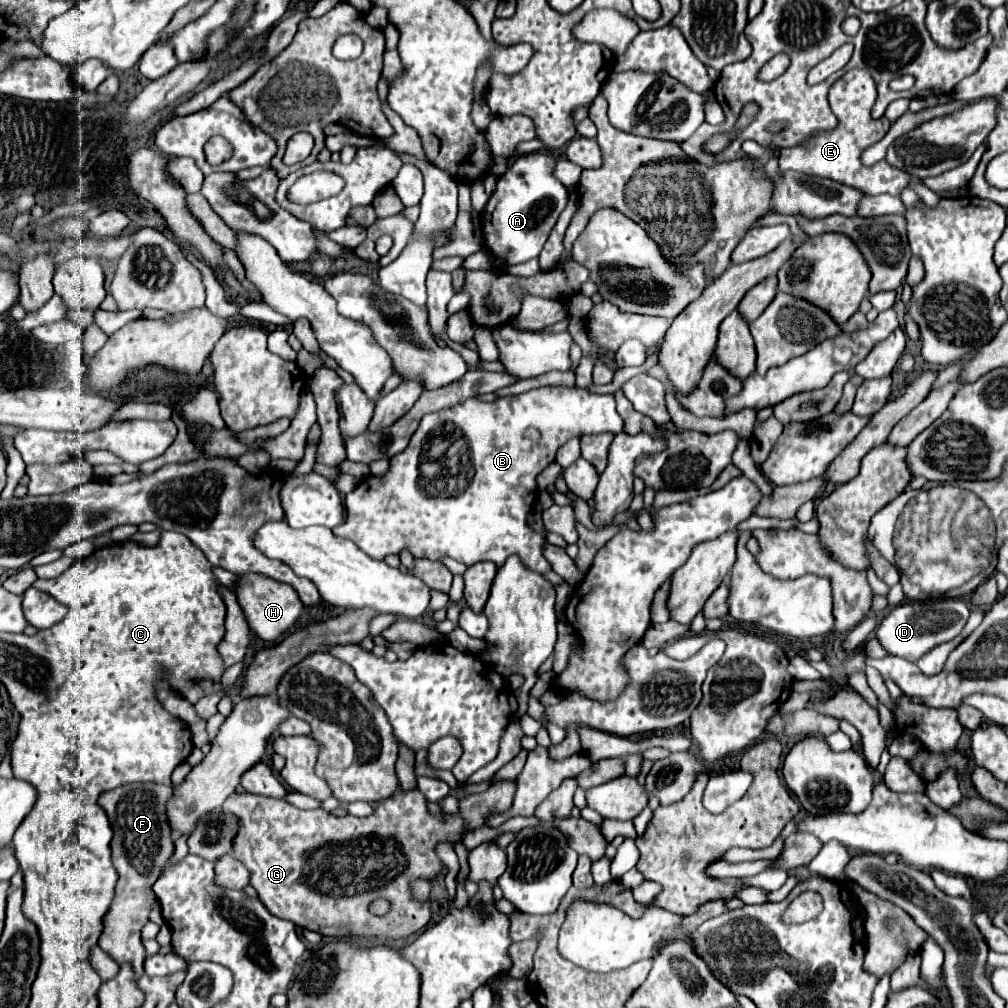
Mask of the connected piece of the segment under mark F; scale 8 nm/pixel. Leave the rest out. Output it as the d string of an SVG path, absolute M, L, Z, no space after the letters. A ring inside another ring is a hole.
M131 783L125 787L117 787L113 791L105 791L99 797L99 805L109 817L113 839L111 839L111 859L117 869L117 885L115 885L115 901L103 917L103 933L99 937L99 947L115 959L119 965L129 963L139 979L143 975L145 947L141 943L141 927L149 921L151 911L151 885L157 881L163 865L173 853L173 833L167 825L165 803L171 797L171 785L157 783Z

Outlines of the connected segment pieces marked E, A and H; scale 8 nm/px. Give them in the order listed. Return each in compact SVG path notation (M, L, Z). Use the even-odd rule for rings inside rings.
M867 69L847 71L843 77L839 77L831 85L827 99L829 99L831 111L839 119L837 127L829 129L829 131L813 133L809 139L805 139L803 143L799 143L795 147L781 149L781 157L779 157L781 171L793 169L793 171L801 171L807 175L833 179L833 181L853 187L865 195L881 195L881 193L899 195L905 187L909 187L913 177L907 175L905 171L899 171L899 169L887 165L887 161L881 161L873 167L861 165L861 159L859 159L861 153L867 149L867 145L873 145L879 139L883 139L891 125L887 119L879 119L879 121L871 119L871 109L877 99L877 89L875 89L875 81L869 75L869 71Z
M529 153L517 157L505 175L499 177L497 189L489 197L481 219L481 233L485 249L501 257L507 265L525 263L529 259L539 257L557 217L567 205L567 189L565 185L551 175L555 165L555 157L549 153Z
M257 573L237 575L235 595L237 595L237 601L239 601L239 605L241 605L243 613L245 613L251 629L263 641L279 639L289 627L293 627L293 623L297 621L297 617L301 615L301 609L303 609L303 605L299 601L299 595L291 589L291 585L271 581L271 577L261 577Z

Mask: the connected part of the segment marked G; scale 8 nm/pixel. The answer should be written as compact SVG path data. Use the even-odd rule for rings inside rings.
M497 781L482 793L460 799L460 820L458 814L444 814L442 821L427 811L421 791L397 791L387 801L379 801L373 815L365 819L351 815L333 817L323 809L301 811L283 799L247 791L233 793L221 811L237 817L239 831L233 839L231 855L227 853L215 861L215 883L225 889L243 889L251 883L271 913L325 937L363 941L403 939L423 929L431 919L429 903L415 903L409 883L417 877L435 879L439 875L439 859L435 859L433 851L436 843L453 845L462 840L465 830L485 825L484 819L480 820L483 808L507 811L513 797L515 781ZM377 897L391 901L391 911L385 917L375 917L367 911L369 903Z

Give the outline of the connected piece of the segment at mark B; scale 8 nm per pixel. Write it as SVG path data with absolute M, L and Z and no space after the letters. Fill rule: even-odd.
M539 387L515 397L501 397L493 403L483 403L473 397L451 409L429 413L421 419L407 449L389 461L389 473L379 477L367 475L363 489L353 489L345 497L347 517L333 533L351 539L361 551L379 561L391 553L399 555L405 549L415 559L441 561L443 557L451 557L467 567L479 561L493 561L501 567L509 555L517 555L527 569L543 575L547 569L551 571L551 565L543 557L545 537L537 535L527 525L527 513L537 497L535 477L555 461L557 449L571 437L605 431L613 435L623 431L613 395L589 393L579 387Z

